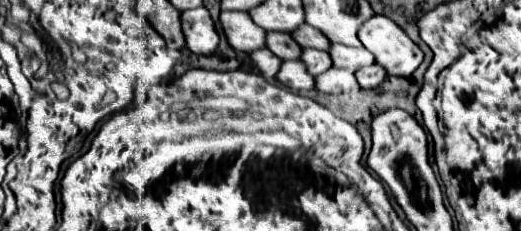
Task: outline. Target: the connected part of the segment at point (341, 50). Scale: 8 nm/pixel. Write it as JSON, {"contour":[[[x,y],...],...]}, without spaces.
{"contour":[[[332,43],[328,53],[332,57],[334,67],[346,69],[347,71],[356,71],[364,65],[374,63],[372,55],[364,47],[348,47],[348,45],[340,45],[340,43]]]}

